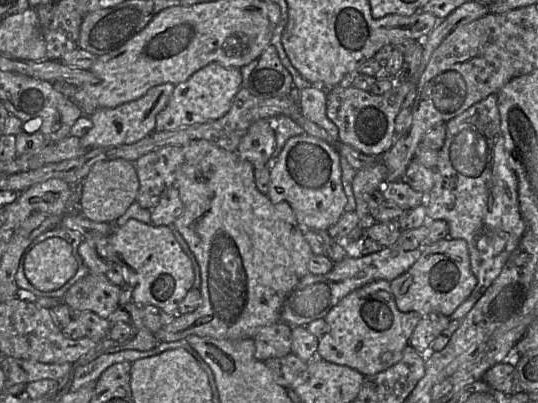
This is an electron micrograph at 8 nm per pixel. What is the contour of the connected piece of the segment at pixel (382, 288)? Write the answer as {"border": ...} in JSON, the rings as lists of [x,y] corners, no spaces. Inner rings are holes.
{"border":[[[378,280],[349,293],[324,319],[326,332],[318,340],[316,357],[352,368],[365,377],[385,371],[400,361],[421,316],[415,312],[400,312],[396,307],[390,283]],[[387,352],[392,354],[392,359],[383,362],[381,357]]]}

